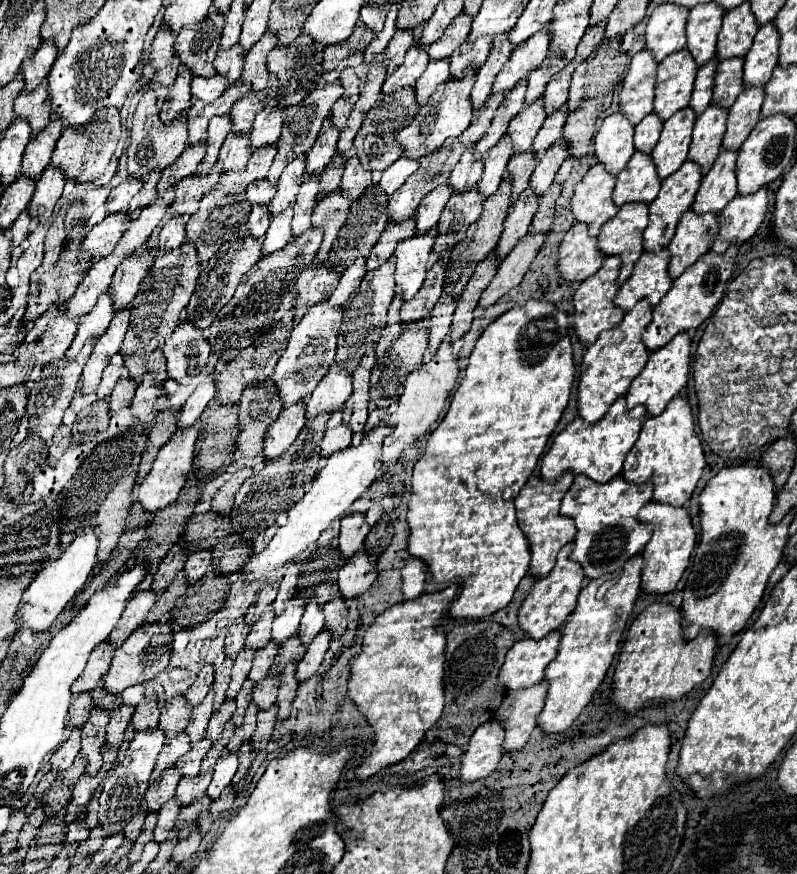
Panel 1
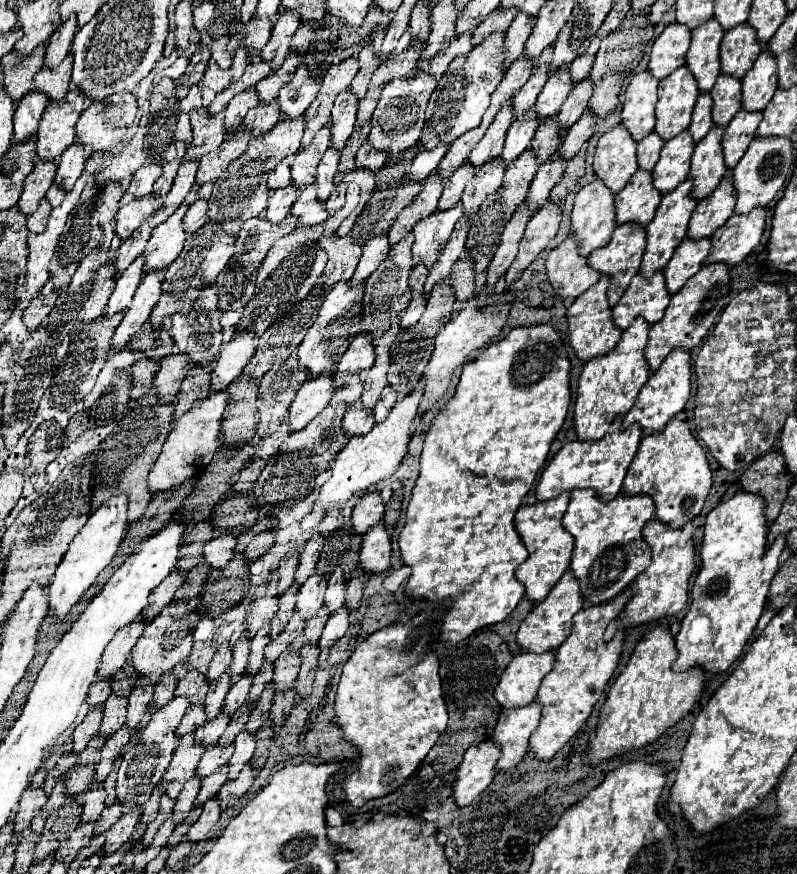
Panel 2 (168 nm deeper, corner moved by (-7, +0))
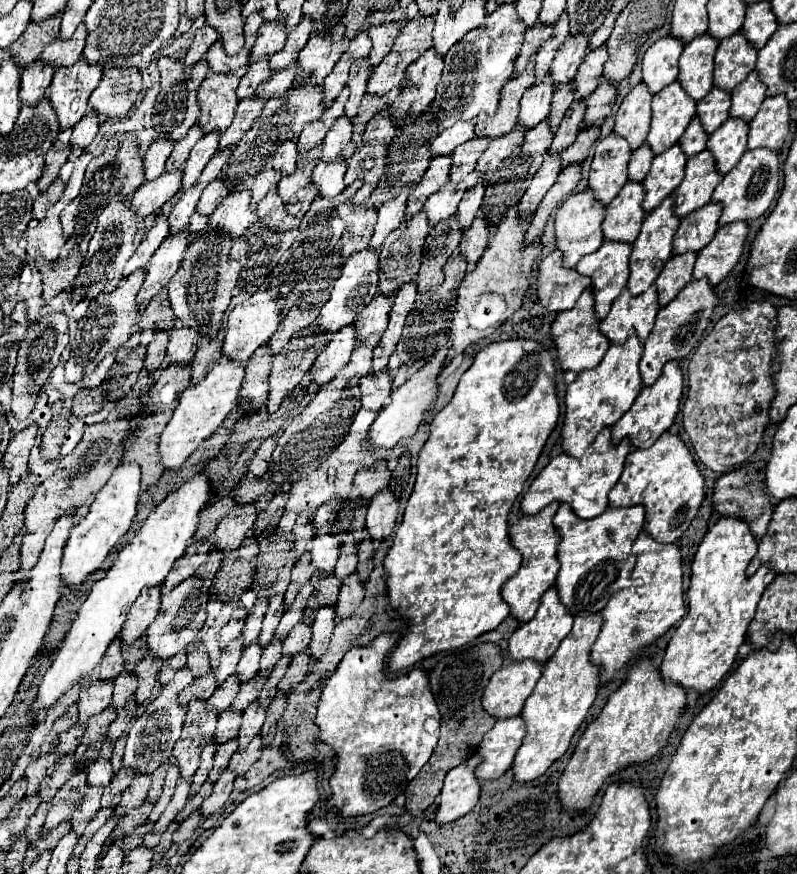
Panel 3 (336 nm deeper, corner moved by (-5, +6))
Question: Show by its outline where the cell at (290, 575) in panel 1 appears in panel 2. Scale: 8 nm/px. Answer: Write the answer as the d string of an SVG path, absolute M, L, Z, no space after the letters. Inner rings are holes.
M316 534L305 546L304 551L300 555L297 571L295 574L295 582L302 585L311 576L316 568L319 556L324 548L325 537Z

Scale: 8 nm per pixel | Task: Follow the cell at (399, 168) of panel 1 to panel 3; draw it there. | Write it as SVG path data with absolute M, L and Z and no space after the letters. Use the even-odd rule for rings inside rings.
M476 120L456 122L454 126L442 130L442 134L432 142L430 150L434 150L434 156L450 154L456 146L472 140L474 138L474 130L476 130Z

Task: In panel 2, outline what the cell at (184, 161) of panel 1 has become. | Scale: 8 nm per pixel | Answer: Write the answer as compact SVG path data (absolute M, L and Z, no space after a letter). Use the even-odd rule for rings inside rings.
M200 108L192 112L192 132L194 140L186 148L184 160L200 160L208 152L214 152L224 142L224 114L206 116L206 110Z

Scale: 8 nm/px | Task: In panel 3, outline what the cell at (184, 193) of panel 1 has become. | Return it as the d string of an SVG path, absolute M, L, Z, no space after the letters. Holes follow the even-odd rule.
M252 96L252 98L240 100L238 106L236 106L236 116L234 116L232 124L220 136L220 148L226 148L226 146L238 142L250 130L254 120L260 116L264 104L266 104L266 98L260 98L260 96Z

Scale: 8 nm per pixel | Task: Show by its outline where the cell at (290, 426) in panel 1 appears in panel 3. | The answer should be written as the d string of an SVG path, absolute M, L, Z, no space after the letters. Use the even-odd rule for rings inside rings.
M354 324L338 330L332 336L330 344L318 354L314 366L310 368L310 376L314 378L314 382L318 386L324 386L326 382L330 382L348 364L354 346L356 346Z

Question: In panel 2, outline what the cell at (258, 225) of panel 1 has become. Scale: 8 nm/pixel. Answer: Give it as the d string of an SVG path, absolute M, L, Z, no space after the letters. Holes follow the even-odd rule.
M288 186L288 188L280 188L272 194L280 194L280 198L274 198L268 208L266 208L266 218L272 222L272 224L278 224L284 220L284 216L290 212L290 206L292 206L292 200L296 200L296 188Z

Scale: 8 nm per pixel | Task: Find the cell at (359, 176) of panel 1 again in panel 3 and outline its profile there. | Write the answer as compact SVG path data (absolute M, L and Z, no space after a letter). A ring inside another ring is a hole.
M384 108L380 110L366 126L366 132L362 134L362 142L372 142L372 140L382 140L382 142L390 142L394 136L394 122L390 116L390 110Z

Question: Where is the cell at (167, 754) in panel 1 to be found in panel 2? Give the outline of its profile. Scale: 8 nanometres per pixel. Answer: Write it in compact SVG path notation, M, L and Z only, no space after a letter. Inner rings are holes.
M190 706L176 730L176 738L184 738L184 736L190 736L194 734L202 724L206 722L206 716L204 716L204 708L202 706Z

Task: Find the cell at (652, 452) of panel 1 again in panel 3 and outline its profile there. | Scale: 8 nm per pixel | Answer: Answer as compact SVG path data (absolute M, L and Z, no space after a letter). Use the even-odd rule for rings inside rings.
M662 434L648 450L632 450L624 462L624 472L608 494L610 508L644 506L644 532L656 542L674 544L688 530L704 500L704 480L696 462L680 436Z

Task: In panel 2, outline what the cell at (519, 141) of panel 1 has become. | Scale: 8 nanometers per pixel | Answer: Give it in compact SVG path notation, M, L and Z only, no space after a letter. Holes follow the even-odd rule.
M564 66L548 78L548 82L544 84L542 92L536 98L534 112L538 116L538 122L544 122L544 120L552 118L558 112L558 108L562 106L562 102L566 100L570 90L572 90L572 80L568 76L568 68Z

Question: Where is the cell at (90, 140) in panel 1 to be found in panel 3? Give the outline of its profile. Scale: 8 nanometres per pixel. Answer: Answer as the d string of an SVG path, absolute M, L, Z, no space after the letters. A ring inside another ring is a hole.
M110 68L90 96L90 110L102 118L124 118L136 102L142 76L134 68Z

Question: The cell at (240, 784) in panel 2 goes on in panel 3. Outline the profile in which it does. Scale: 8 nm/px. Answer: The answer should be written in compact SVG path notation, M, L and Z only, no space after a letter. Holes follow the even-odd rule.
M256 736L244 750L238 750L238 752L230 758L228 768L230 768L236 776L240 776L240 774L244 774L244 772L260 758L260 752L262 752L262 740L260 740L260 736Z

